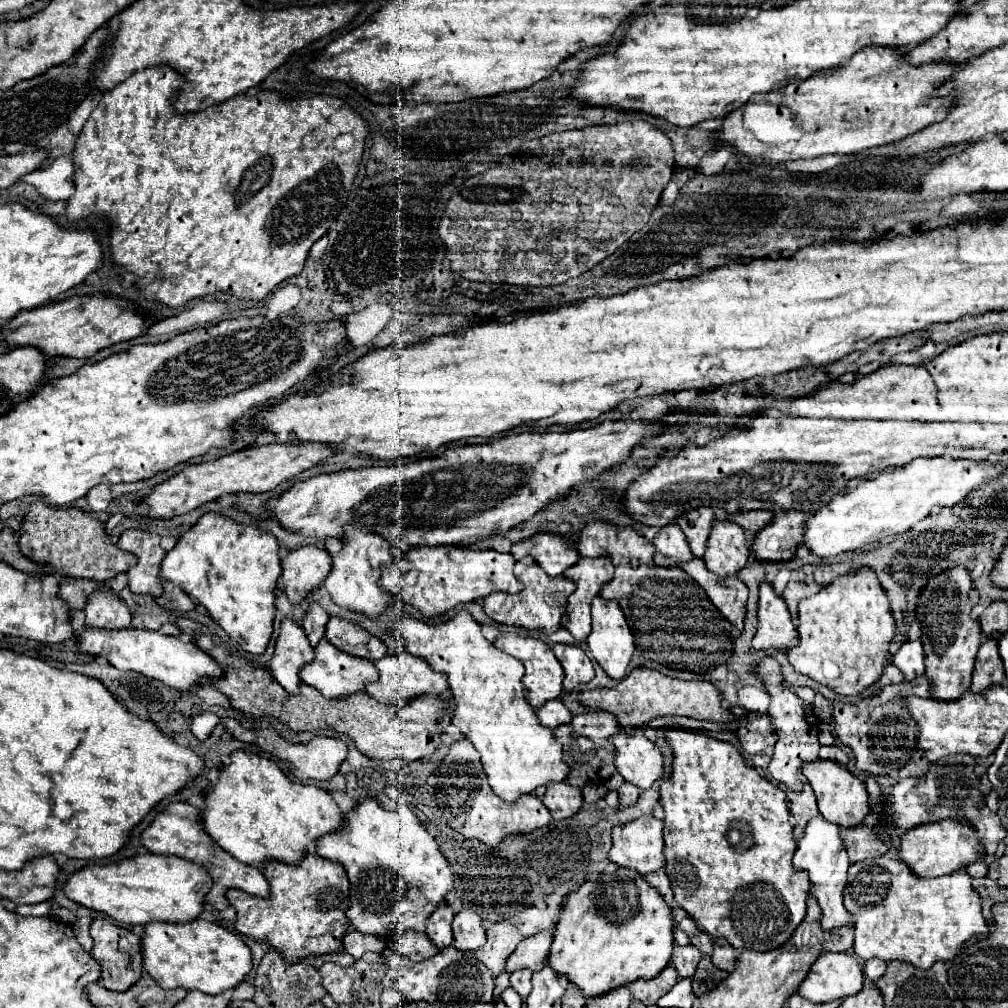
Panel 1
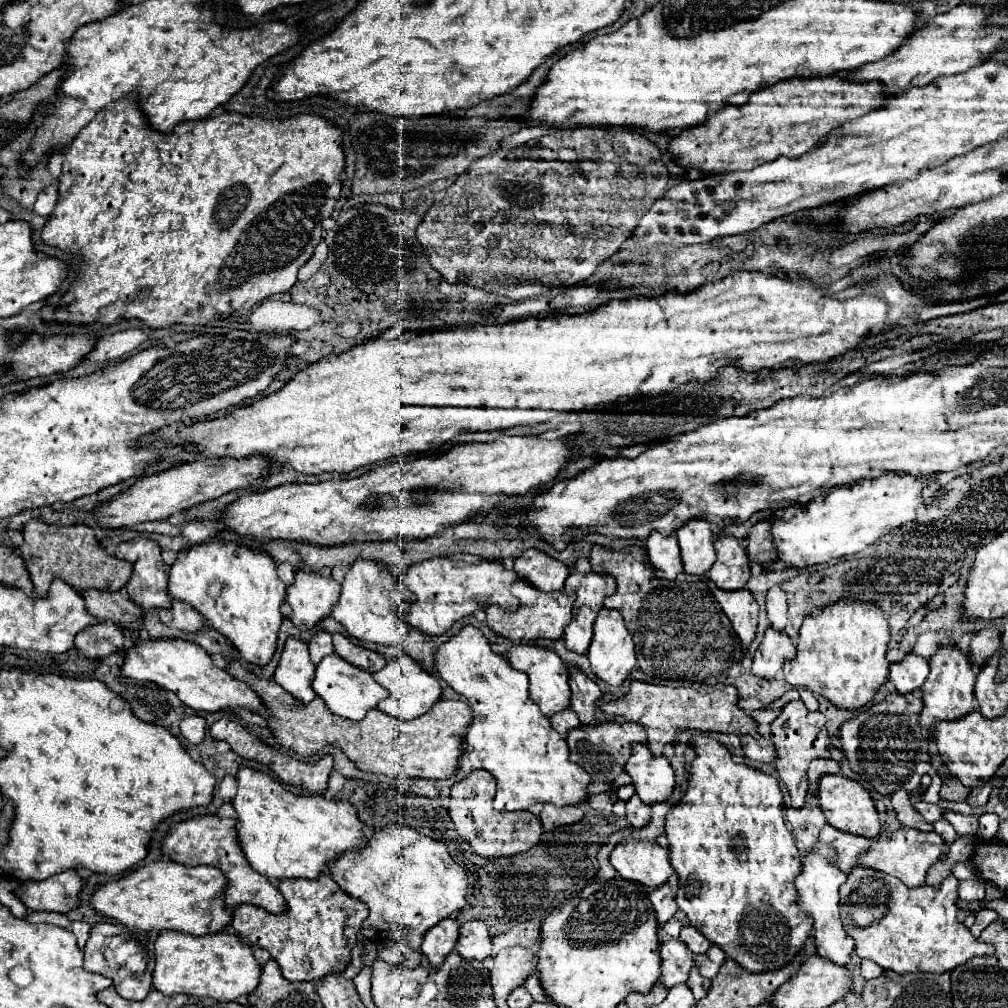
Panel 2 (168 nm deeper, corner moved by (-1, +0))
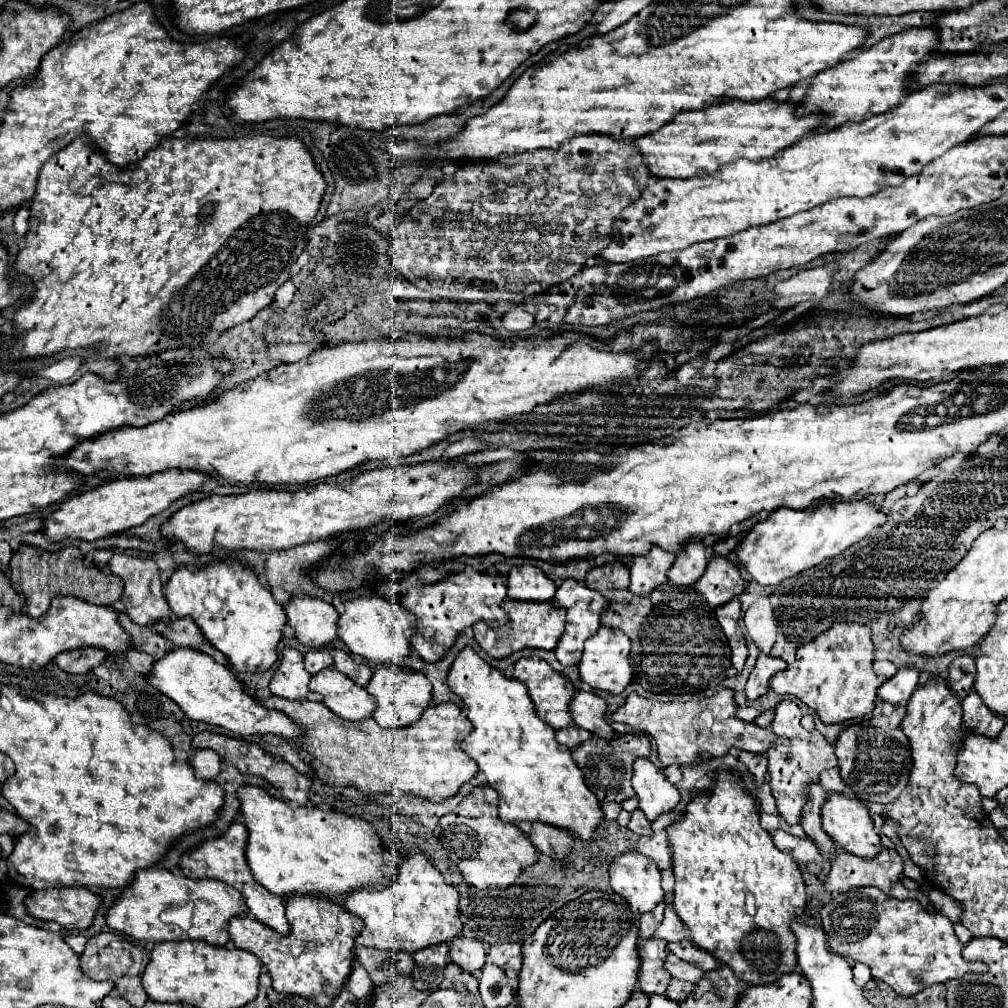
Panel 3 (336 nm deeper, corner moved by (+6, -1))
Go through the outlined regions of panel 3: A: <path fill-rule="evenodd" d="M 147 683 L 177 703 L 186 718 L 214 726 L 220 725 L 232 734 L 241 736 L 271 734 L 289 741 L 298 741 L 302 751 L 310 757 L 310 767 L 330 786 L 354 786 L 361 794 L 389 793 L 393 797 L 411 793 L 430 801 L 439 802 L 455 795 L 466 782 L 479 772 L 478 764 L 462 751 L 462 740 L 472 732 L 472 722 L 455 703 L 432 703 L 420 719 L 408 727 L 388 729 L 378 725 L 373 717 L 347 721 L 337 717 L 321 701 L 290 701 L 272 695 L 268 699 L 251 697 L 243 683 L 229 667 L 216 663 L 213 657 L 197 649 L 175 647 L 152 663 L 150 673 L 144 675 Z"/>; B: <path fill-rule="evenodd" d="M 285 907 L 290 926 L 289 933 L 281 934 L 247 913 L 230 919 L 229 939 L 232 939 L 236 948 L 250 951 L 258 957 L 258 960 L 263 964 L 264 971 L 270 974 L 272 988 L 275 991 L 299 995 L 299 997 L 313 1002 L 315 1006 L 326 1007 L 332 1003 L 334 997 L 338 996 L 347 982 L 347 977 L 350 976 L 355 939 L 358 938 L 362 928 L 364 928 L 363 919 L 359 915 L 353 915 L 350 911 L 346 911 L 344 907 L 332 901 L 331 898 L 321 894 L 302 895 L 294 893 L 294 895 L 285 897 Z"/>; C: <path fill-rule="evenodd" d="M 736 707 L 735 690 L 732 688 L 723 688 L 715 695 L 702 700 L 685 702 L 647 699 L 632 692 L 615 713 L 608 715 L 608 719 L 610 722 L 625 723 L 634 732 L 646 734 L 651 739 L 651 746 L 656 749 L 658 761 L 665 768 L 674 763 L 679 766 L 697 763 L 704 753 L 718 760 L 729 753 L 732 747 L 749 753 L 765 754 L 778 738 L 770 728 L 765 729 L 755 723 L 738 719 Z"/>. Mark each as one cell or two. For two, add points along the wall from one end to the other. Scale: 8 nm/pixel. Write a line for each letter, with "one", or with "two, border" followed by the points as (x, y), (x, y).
A: two, border (253, 697), (266, 707), (280, 710), (297, 724), (302, 730), (297, 740)
B: one
C: one

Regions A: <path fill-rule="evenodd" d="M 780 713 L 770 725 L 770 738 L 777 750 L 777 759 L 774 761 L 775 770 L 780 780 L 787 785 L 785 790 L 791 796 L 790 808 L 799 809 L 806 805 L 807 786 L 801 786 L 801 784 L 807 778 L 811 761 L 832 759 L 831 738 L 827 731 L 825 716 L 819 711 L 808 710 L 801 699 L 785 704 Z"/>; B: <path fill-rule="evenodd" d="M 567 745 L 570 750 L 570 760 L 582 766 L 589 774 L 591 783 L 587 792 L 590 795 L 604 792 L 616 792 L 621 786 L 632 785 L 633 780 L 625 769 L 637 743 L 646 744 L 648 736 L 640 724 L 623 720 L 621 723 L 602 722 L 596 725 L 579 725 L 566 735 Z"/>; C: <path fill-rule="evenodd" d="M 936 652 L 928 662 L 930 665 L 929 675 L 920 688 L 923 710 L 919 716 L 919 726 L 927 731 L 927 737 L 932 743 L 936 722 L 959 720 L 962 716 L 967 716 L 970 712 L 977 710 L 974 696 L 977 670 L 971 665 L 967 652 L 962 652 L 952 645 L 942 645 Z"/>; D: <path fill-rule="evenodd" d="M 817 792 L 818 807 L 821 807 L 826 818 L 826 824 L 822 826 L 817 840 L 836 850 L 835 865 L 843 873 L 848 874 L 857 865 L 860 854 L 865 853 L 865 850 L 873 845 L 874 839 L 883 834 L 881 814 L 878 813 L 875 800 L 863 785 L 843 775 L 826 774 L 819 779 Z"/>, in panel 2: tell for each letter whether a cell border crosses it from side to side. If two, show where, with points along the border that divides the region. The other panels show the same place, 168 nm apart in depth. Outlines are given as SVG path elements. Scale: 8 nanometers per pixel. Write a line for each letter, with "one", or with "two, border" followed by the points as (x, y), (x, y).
A: one
B: one
C: one
D: two, border (826, 823), (830, 823), (836, 829), (873, 839)

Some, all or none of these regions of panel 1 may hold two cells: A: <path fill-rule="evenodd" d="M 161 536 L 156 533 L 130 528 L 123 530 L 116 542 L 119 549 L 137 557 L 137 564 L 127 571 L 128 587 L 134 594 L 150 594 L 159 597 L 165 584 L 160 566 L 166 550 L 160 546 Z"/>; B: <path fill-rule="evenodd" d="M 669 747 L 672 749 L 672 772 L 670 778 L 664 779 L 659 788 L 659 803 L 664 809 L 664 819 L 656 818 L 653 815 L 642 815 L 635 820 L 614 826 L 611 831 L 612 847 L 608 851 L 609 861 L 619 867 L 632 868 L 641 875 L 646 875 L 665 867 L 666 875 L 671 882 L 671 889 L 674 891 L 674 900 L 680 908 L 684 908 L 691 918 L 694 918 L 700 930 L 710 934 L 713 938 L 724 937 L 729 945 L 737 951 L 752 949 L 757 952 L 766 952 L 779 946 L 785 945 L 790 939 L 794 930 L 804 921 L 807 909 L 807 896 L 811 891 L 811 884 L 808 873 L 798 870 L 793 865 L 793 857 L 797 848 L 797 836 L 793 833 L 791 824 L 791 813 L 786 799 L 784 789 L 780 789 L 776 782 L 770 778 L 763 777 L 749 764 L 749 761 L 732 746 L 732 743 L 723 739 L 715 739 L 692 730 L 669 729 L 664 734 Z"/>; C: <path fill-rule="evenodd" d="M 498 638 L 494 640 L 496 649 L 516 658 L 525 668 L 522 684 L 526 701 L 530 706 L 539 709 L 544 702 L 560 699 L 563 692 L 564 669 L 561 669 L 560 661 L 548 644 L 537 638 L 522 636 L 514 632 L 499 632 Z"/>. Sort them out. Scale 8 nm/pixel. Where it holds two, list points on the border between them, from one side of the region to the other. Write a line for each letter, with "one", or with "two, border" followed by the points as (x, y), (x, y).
A: one
B: two, border (663, 820), (662, 853), (665, 866)
C: one

